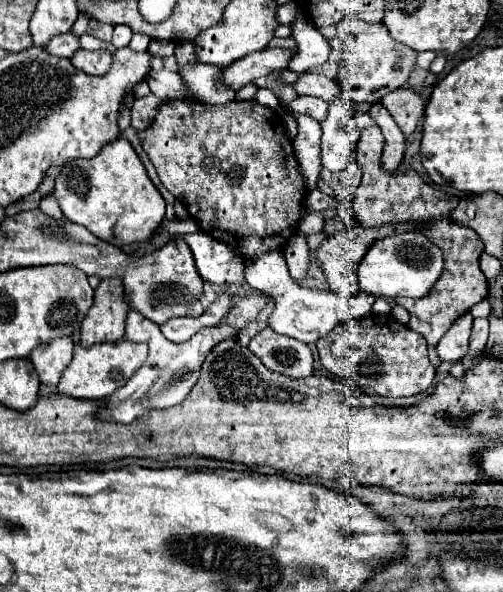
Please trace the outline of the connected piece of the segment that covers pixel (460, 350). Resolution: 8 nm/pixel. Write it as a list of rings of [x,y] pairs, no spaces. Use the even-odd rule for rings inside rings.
[[[472,314],[460,316],[438,344],[438,356],[446,362],[458,362],[468,354],[468,336],[472,330]]]

